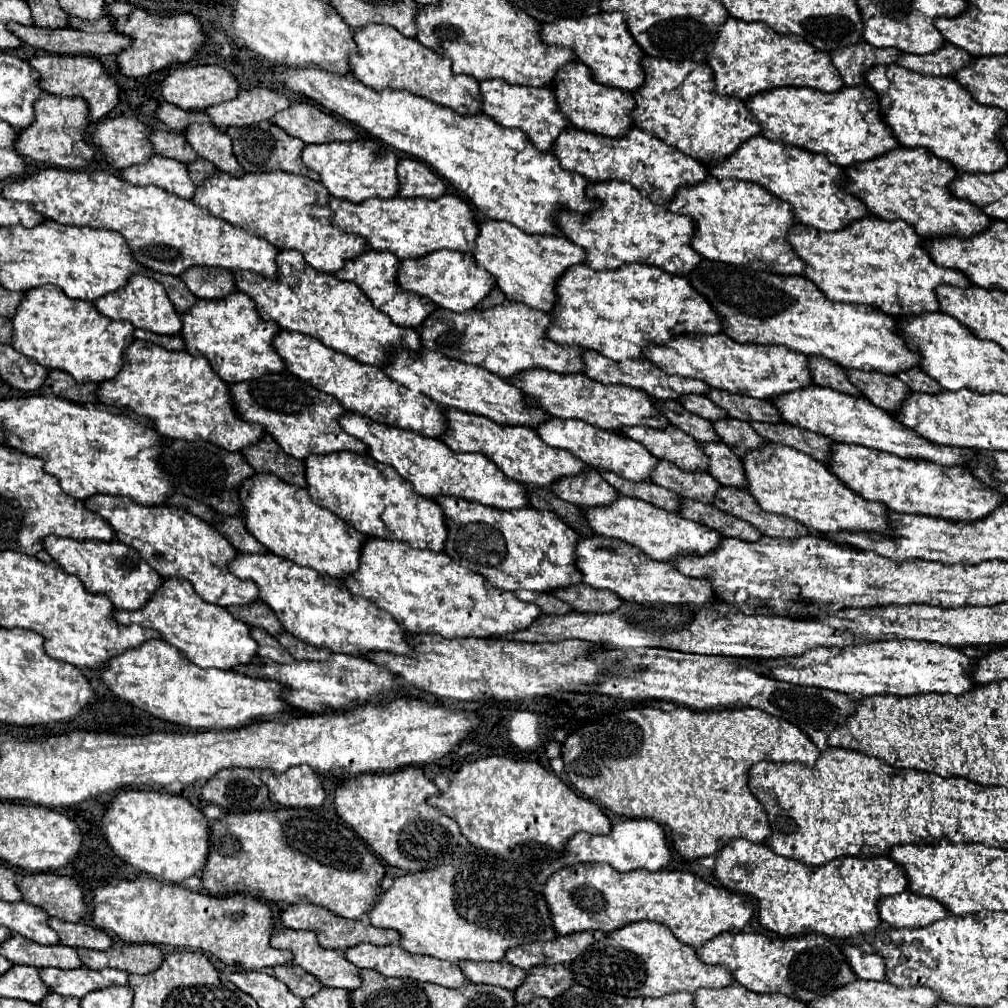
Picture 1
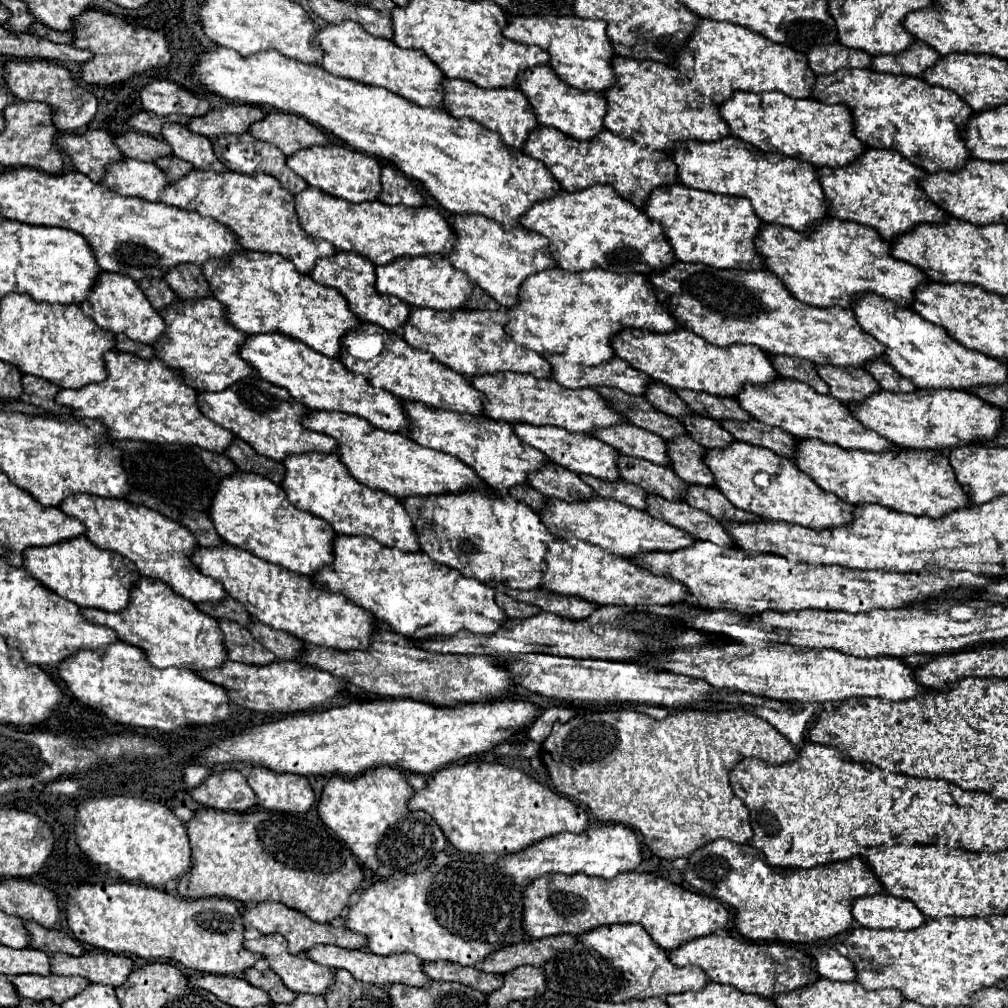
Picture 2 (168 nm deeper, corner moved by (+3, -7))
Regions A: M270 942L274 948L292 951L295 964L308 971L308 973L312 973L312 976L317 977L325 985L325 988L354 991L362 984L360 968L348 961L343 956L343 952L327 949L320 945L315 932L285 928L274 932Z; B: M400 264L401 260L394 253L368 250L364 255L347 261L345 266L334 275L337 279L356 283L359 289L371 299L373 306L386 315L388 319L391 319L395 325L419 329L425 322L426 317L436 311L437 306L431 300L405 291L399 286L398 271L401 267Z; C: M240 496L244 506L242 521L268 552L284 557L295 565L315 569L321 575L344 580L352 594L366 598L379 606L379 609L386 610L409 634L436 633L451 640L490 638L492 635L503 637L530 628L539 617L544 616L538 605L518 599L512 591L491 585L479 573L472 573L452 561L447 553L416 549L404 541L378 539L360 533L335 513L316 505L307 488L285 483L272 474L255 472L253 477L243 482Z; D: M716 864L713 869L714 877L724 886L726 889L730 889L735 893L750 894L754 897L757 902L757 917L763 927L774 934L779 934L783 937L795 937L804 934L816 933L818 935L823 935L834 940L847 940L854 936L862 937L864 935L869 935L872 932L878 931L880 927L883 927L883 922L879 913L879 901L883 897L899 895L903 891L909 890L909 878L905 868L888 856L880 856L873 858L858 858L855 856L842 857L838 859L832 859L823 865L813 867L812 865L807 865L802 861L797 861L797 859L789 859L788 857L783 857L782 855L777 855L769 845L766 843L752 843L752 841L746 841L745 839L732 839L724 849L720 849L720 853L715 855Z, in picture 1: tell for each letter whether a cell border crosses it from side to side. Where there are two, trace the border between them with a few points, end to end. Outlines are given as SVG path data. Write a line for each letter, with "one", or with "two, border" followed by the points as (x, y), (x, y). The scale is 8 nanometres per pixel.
A: one
B: one
C: two, border (368, 537), (360, 552), (358, 568), (343, 579)
D: one

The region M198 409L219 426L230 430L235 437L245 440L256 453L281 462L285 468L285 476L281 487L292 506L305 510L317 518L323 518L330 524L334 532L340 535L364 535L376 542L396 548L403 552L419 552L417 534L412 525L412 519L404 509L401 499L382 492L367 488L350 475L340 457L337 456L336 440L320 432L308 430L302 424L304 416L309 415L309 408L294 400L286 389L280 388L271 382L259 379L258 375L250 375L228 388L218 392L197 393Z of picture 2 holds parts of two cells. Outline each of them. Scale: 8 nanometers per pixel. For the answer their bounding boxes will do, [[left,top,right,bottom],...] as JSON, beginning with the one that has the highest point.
[[197,375,337,462],[281,452,419,552]]

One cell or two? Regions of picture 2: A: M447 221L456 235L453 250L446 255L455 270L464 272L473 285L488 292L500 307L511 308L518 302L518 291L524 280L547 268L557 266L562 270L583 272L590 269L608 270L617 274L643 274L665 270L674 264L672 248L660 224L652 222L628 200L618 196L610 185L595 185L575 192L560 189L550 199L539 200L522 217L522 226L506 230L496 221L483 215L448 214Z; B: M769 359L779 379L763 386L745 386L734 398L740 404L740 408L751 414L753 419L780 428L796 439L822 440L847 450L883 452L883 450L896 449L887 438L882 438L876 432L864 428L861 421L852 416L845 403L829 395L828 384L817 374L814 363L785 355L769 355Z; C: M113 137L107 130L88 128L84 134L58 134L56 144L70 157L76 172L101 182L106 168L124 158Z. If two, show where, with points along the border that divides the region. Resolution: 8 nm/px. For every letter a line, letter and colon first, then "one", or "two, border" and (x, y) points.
A: two, border (522, 227), (540, 233), (547, 239), (546, 251), (556, 265)
B: two, border (779, 377), (797, 379), (807, 383), (815, 391), (828, 395)
C: one

